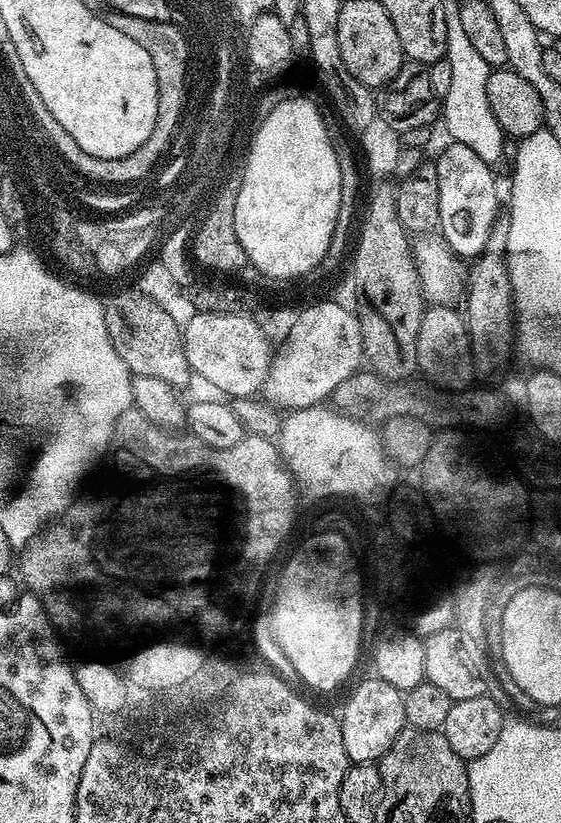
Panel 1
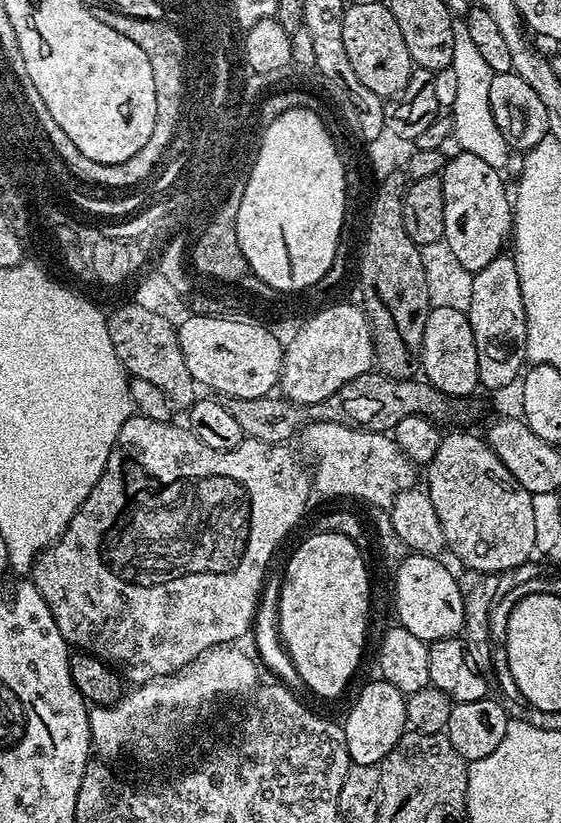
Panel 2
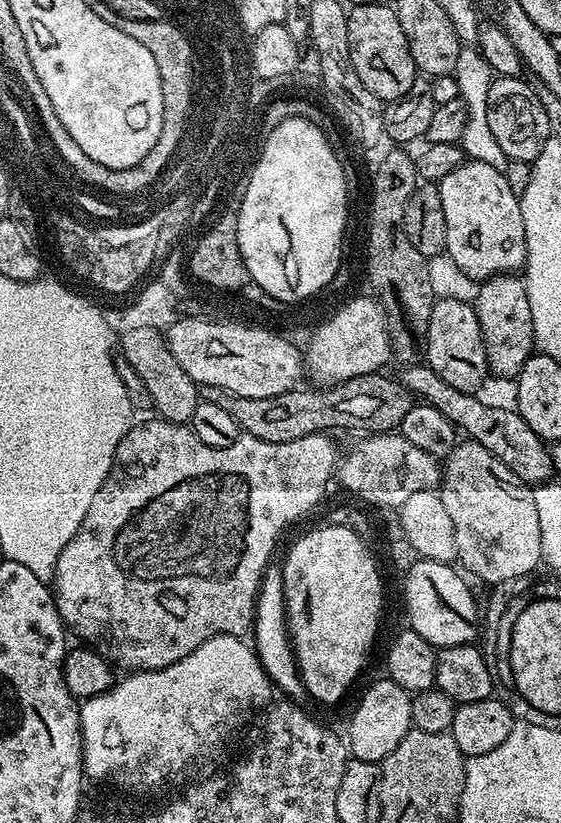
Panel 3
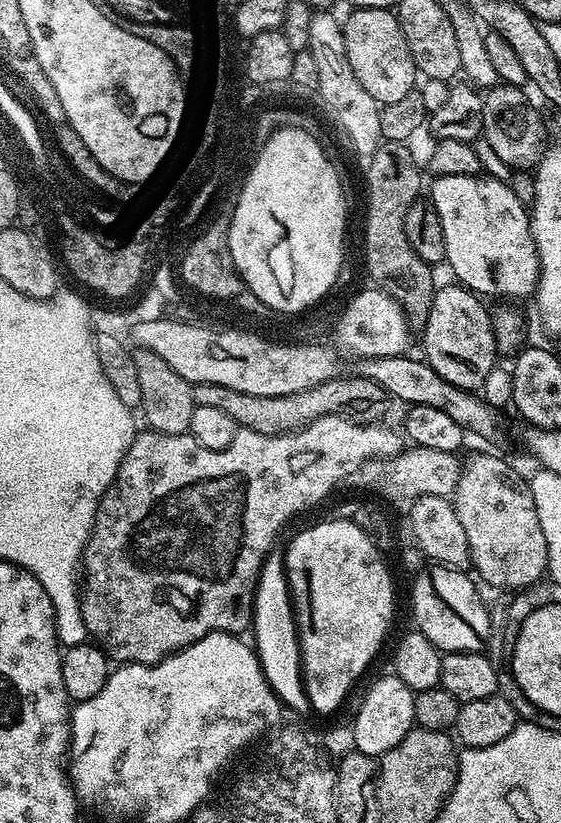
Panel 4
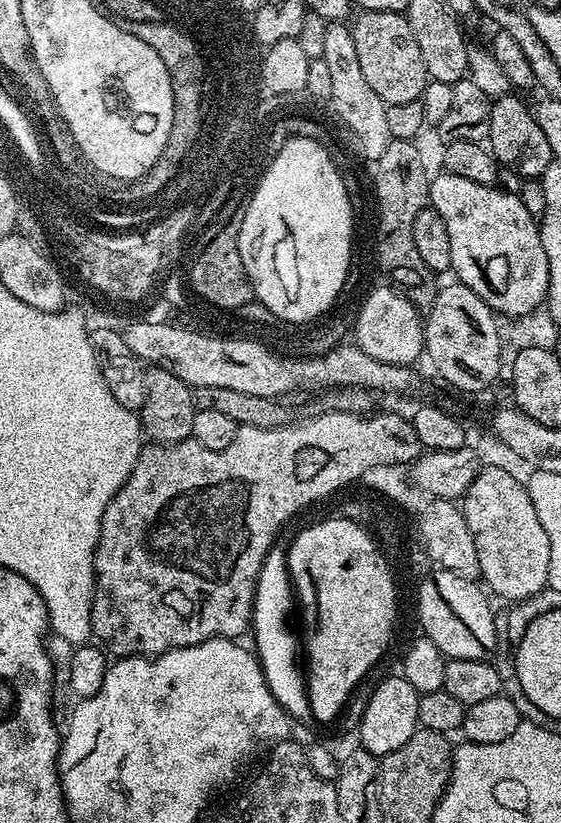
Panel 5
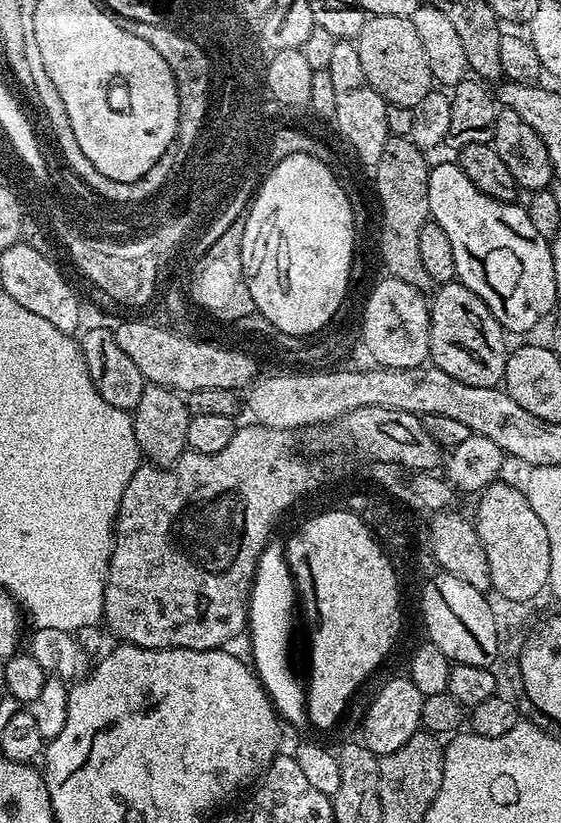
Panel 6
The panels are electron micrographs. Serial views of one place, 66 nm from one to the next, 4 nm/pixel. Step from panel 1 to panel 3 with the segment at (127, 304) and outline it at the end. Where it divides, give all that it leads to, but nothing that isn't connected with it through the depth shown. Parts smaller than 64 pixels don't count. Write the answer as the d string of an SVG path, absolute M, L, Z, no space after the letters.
M153 326L132 328L119 337L118 348L124 351L122 358L134 366L134 374L142 378L151 407L156 407L155 415L172 424L187 425L198 403L198 385L178 366L178 358L170 354L165 333Z

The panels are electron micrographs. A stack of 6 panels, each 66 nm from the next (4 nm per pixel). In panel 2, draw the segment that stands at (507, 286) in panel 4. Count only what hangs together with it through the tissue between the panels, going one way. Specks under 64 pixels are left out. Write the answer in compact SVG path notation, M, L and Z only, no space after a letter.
M457 151L456 157L449 159L442 168L442 190L445 198L445 228L443 243L448 244L454 257L470 273L482 270L495 256L501 255L504 239L509 239L514 228L514 204L510 192L504 189L501 173L490 162L482 162L473 152Z

